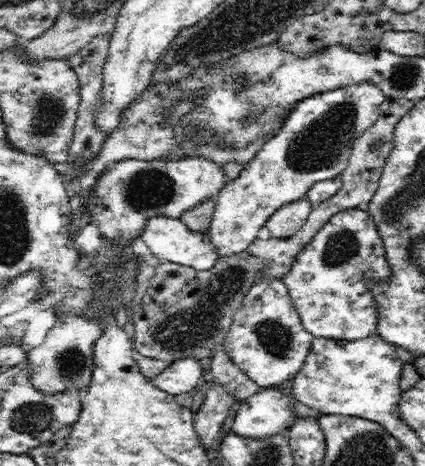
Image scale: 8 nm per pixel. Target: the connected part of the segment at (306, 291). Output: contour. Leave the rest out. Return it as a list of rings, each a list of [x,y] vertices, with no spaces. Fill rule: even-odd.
[[[366,207],[351,208],[335,213],[315,233],[309,244],[297,254],[291,270],[283,276],[290,299],[300,316],[303,329],[314,337],[337,341],[355,341],[377,333],[377,303],[369,285],[389,280],[391,267],[385,257],[385,245]]]

